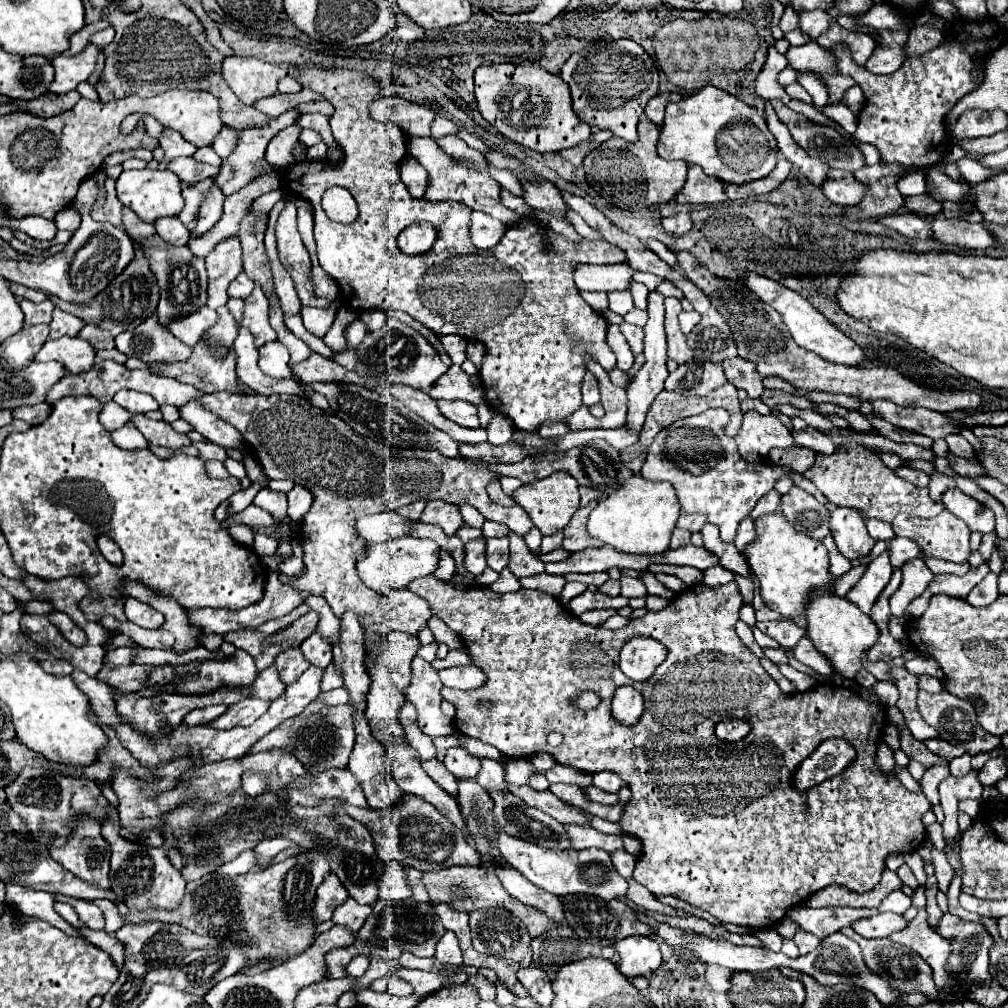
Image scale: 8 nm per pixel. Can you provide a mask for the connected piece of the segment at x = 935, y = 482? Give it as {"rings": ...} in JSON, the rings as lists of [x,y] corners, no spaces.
{"rings":[[[934,472],[934,474],[930,476],[930,484],[928,484],[930,498],[932,498],[934,502],[940,502],[942,492],[944,492],[946,488],[952,488],[952,486],[956,486],[956,484],[954,484],[954,480],[952,480],[950,476],[946,476],[946,474],[942,474],[942,472]]]}

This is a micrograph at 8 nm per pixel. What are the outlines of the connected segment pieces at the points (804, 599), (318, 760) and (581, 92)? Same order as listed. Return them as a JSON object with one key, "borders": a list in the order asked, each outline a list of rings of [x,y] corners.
{"borders":[[[[780,512],[760,516],[754,524],[758,536],[746,546],[744,556],[760,580],[760,594],[766,600],[766,606],[794,620],[810,602],[810,590],[832,580],[828,570],[828,552],[820,542],[796,532]]],[[[348,704],[342,706],[332,706],[324,708],[320,714],[312,716],[296,716],[286,722],[282,722],[274,732],[268,732],[262,740],[258,740],[252,748],[250,754],[256,752],[266,752],[266,750],[286,750],[294,754],[304,768],[314,768],[314,770],[340,770],[348,766],[348,758],[354,746],[354,718],[352,718],[352,708]]],[[[622,38],[622,40],[598,40],[590,42],[586,48],[582,48],[582,54],[570,56],[566,64],[562,66],[562,80],[570,84],[572,96],[574,96],[574,110],[578,112],[580,120],[586,120],[592,128],[600,130],[610,130],[614,136],[620,136],[628,142],[638,140],[638,120],[644,112],[644,106],[648,104],[650,98],[658,94],[658,68],[650,54],[636,44],[634,40]]]]}

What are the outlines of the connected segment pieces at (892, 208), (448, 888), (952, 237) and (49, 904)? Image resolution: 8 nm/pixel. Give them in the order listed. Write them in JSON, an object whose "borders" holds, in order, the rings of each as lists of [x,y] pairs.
{"borders":[[[[874,164],[864,166],[858,172],[854,172],[856,180],[862,180],[868,188],[866,198],[858,204],[848,208],[848,218],[852,222],[856,220],[868,220],[868,218],[880,218],[890,214],[896,214],[904,206],[904,198],[896,188],[898,178],[906,176],[908,170],[900,164]]],[[[452,866],[452,868],[444,868],[440,872],[424,872],[422,882],[428,890],[428,902],[432,906],[446,902],[454,910],[468,912],[468,914],[474,910],[480,910],[480,908],[490,908],[490,906],[500,906],[500,908],[512,912],[514,916],[518,916],[522,910],[522,904],[504,890],[498,876],[480,866],[474,866],[474,868],[472,866]]],[[[936,216],[932,220],[934,238],[942,244],[956,246],[956,248],[990,248],[994,244],[994,234],[984,224],[974,224],[966,220],[948,220],[944,216]]],[[[8,884],[6,886],[6,904],[14,910],[18,910],[20,914],[26,916],[36,916],[56,928],[60,928],[62,932],[70,934],[70,936],[80,937],[80,932],[68,924],[64,924],[64,920],[54,912],[54,896],[46,894],[46,892],[36,892],[36,890],[28,890],[24,886],[18,884]]]]}

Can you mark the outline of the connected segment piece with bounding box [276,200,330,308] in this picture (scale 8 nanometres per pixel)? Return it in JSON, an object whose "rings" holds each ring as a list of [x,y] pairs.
{"rings":[[[286,200],[286,208],[282,210],[278,224],[276,224],[276,238],[278,238],[278,254],[282,260],[282,266],[290,272],[298,298],[304,306],[328,306],[330,302],[324,298],[318,298],[314,294],[314,286],[310,280],[310,258],[308,252],[300,240],[300,234],[296,230],[296,208],[290,200]]]}

